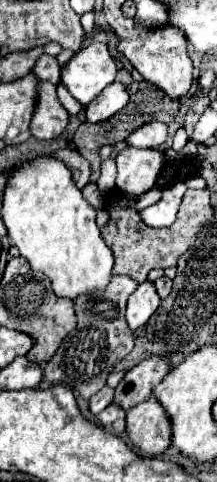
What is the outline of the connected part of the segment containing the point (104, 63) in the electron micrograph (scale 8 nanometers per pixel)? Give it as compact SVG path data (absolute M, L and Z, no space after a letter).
M90 43L62 67L62 85L86 107L116 77L116 63L106 43Z

